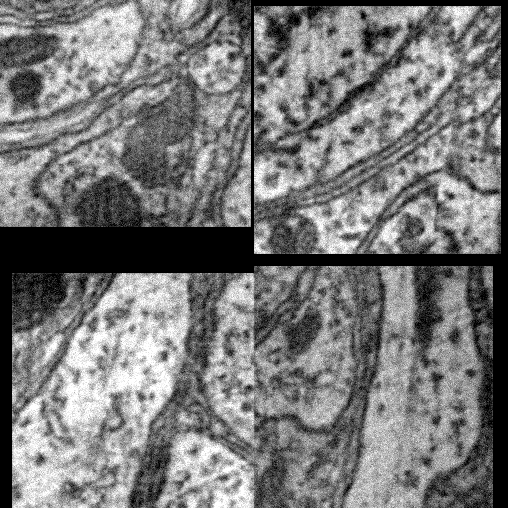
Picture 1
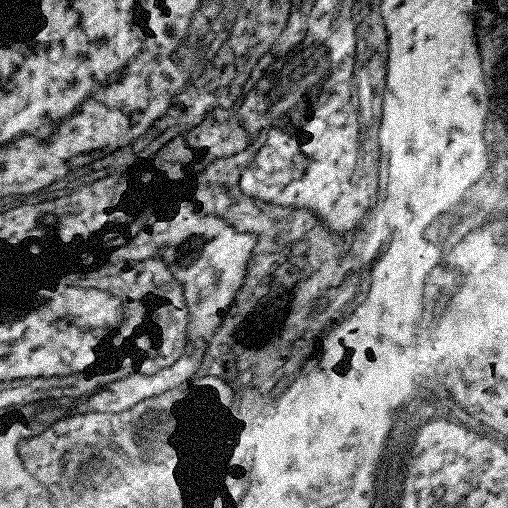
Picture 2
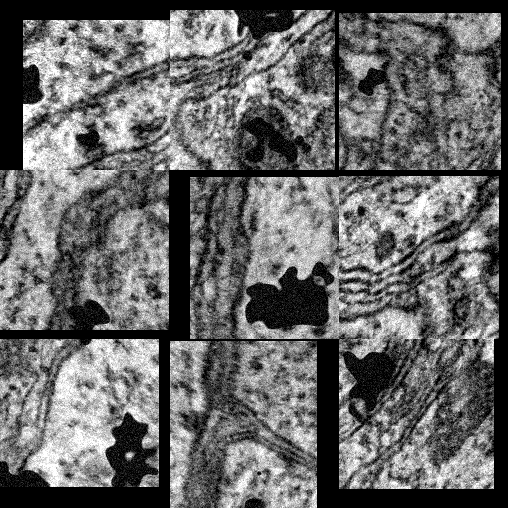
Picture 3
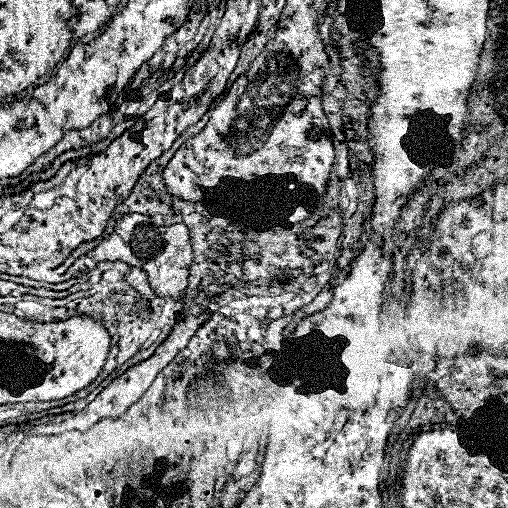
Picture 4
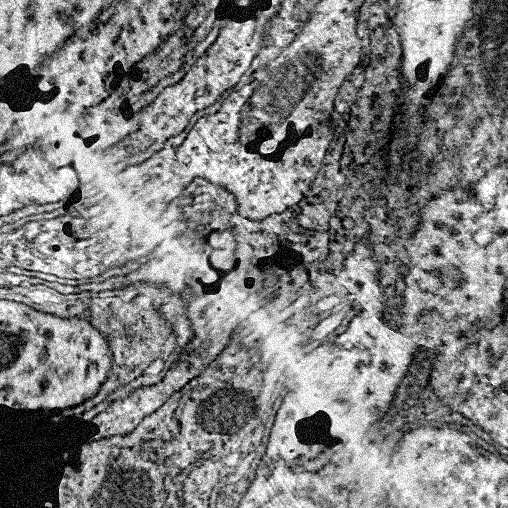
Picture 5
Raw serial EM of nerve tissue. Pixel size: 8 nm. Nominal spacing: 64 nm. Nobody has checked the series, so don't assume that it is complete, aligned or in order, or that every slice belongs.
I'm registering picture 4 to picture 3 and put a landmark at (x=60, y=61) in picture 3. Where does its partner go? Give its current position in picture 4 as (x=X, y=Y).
(x=28, y=32)

